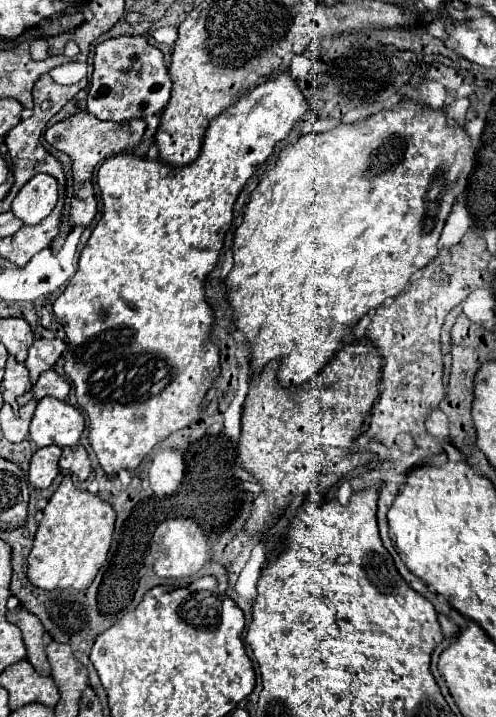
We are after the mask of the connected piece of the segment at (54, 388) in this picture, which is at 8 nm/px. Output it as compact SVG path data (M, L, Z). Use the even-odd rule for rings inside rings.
M53 369L51 371L45 371L41 377L39 377L39 381L33 385L33 389L31 389L31 397L33 399L43 399L43 397L55 397L55 399L65 399L67 395L69 395L69 383L61 377L61 375L57 375Z

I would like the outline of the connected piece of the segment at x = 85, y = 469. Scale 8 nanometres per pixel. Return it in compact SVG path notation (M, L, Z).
M77 445L75 449L65 447L63 455L61 455L61 461L59 461L59 467L65 469L67 473L75 475L79 481L85 481L91 473L91 463L89 463L87 449L83 445Z

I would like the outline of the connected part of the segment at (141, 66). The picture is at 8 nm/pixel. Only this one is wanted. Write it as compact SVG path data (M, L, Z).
M117 37L103 41L95 47L95 73L91 75L91 87L87 93L87 111L103 121L123 123L129 119L145 119L163 111L171 95L171 79L167 67L163 65L163 53L149 45L145 37Z

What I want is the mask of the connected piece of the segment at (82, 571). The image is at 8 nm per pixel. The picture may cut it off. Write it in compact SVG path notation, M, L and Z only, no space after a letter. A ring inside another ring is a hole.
M65 475L59 489L51 495L39 521L33 549L29 553L27 577L45 591L53 589L87 589L107 559L115 523L115 511L97 495L79 491L71 477Z

